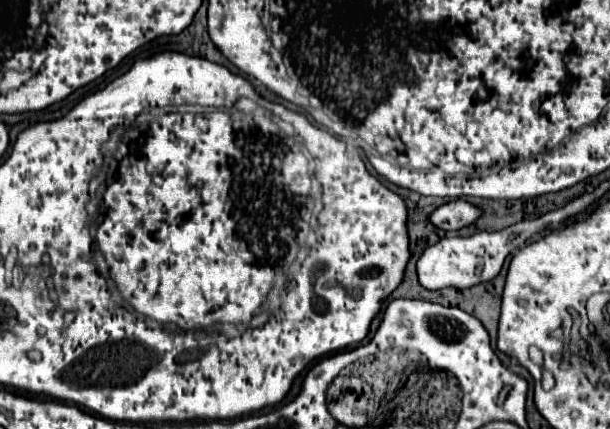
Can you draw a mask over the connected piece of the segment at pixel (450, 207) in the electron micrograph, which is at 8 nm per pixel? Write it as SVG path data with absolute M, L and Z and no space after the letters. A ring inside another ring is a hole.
M463 199L445 203L441 207L437 207L431 215L429 221L443 231L457 231L461 227L471 225L471 221L475 221L475 217L479 217L479 209L475 209L473 205L469 205Z

